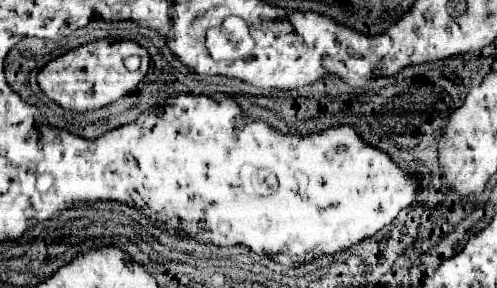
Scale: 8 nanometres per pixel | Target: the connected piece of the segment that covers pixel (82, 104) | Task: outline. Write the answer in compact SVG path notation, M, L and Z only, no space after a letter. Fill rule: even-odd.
M100 38L86 42L78 46L72 52L66 52L62 56L52 58L38 74L38 84L44 90L44 94L58 102L64 110L76 110L76 112L86 112L94 110L100 106L106 106L124 94L130 94L138 82L146 76L150 68L150 54L144 46L134 42L132 38L124 40L112 40L112 38ZM128 56L140 56L140 68L136 72L126 72L124 62Z

